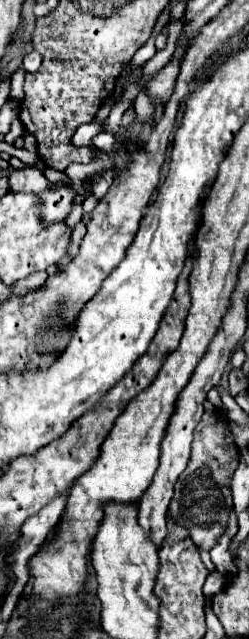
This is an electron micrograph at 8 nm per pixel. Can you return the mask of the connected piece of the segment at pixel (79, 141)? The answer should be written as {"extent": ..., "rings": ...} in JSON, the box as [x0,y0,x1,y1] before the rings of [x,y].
{"extent":[72,121,104,147],"rings":[[[92,121],[92,123],[88,123],[88,125],[80,125],[78,127],[78,131],[76,131],[76,135],[72,137],[72,145],[74,147],[88,147],[90,145],[90,141],[94,139],[94,135],[98,135],[98,133],[102,133],[104,129],[102,129],[102,123],[96,123],[96,121]]]}

